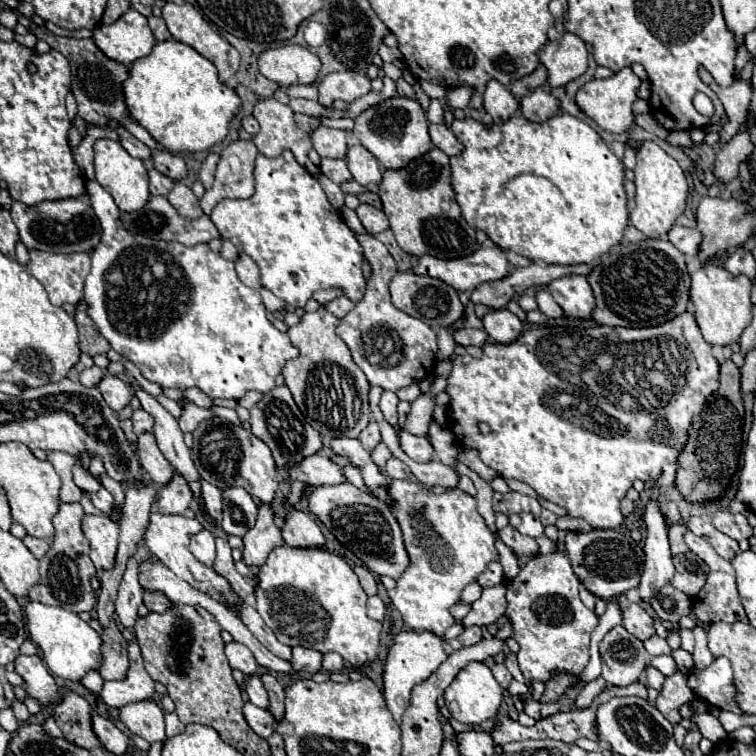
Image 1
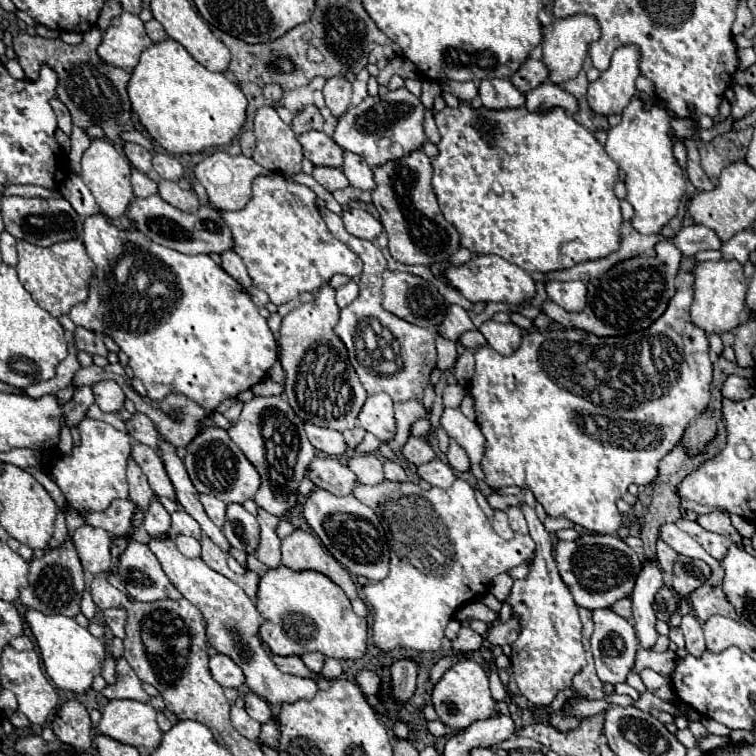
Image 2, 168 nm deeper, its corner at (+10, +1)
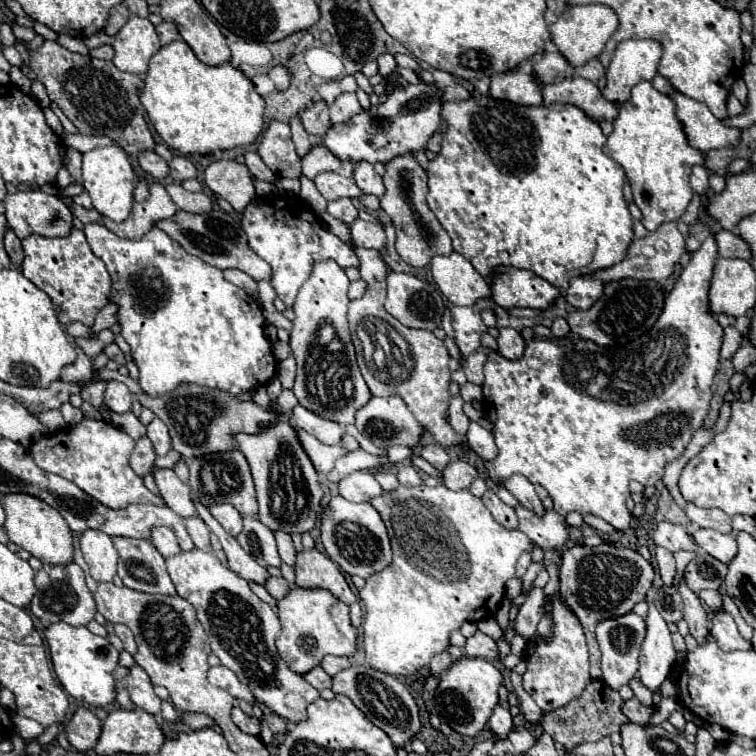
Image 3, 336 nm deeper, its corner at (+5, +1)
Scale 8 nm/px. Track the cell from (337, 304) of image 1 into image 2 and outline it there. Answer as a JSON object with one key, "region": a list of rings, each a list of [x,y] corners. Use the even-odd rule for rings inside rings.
{"region":[[[353,280],[347,282],[347,284],[343,284],[341,288],[337,288],[337,294],[335,294],[337,306],[345,308],[347,304],[351,304],[357,298],[357,294],[359,294],[359,288],[357,288],[357,284]]]}

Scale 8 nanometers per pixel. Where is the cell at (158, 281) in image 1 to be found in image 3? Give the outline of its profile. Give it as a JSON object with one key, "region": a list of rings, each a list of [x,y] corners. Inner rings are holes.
{"region":[[[100,224],[84,226],[92,252],[106,264],[112,276],[110,300],[120,306],[118,322],[122,336],[130,344],[138,366],[138,386],[152,398],[164,396],[182,382],[194,382],[208,388],[220,388],[230,394],[250,392],[268,384],[276,375],[278,362],[264,334],[264,316],[257,300],[242,288],[224,280],[222,272],[198,256],[188,254],[166,232],[152,228],[140,240],[124,240]]]}

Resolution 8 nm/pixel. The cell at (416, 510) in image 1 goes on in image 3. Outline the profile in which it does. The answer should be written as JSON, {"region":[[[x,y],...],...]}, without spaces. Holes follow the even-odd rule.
{"region":[[[424,484],[422,486],[416,486],[416,488],[398,486],[392,492],[384,492],[382,496],[372,498],[370,504],[380,512],[380,516],[382,516],[386,528],[388,528],[388,536],[390,536],[390,542],[392,542],[394,558],[392,558],[392,562],[384,570],[380,570],[380,572],[372,574],[370,578],[366,578],[366,586],[358,592],[358,596],[360,596],[360,600],[364,602],[364,608],[366,608],[366,612],[364,612],[364,624],[362,624],[366,662],[368,662],[370,668],[380,670],[384,674],[390,674],[390,676],[396,676],[396,678],[408,678],[408,676],[414,676],[420,670],[424,670],[436,654],[444,652],[450,646],[448,636],[450,636],[452,630],[458,630],[464,622],[480,622],[480,620],[492,618],[498,612],[498,608],[502,604],[502,598],[504,598],[504,586],[506,586],[506,582],[510,578],[514,578],[514,574],[516,574],[516,562],[518,562],[520,554],[532,550],[532,542],[520,530],[508,530],[502,524],[498,524],[492,518],[490,510],[484,506],[484,502],[480,498],[476,498],[470,490],[454,492],[454,490],[446,488],[444,484],[438,484],[436,488],[428,488]]]}

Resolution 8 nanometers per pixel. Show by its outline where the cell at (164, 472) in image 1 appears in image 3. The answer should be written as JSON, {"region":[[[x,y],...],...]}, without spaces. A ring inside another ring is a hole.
{"region":[[[156,470],[154,472],[160,496],[164,498],[166,506],[172,508],[182,518],[196,516],[196,506],[192,502],[190,488],[180,482],[180,478],[174,474],[174,470]]]}

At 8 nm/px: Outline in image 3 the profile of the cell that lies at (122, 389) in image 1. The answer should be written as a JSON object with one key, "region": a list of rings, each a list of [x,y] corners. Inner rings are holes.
{"region":[[[108,382],[106,386],[106,406],[118,414],[124,414],[124,412],[130,412],[130,406],[132,406],[132,392],[128,390],[126,384],[122,382]]]}

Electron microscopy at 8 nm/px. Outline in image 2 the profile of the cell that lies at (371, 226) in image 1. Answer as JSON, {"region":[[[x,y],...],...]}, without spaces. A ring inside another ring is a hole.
{"region":[[[361,208],[347,210],[347,212],[343,212],[341,218],[345,222],[347,232],[353,234],[353,236],[357,236],[357,238],[375,240],[383,232],[381,222],[375,216],[371,216],[367,210],[361,210]]]}

